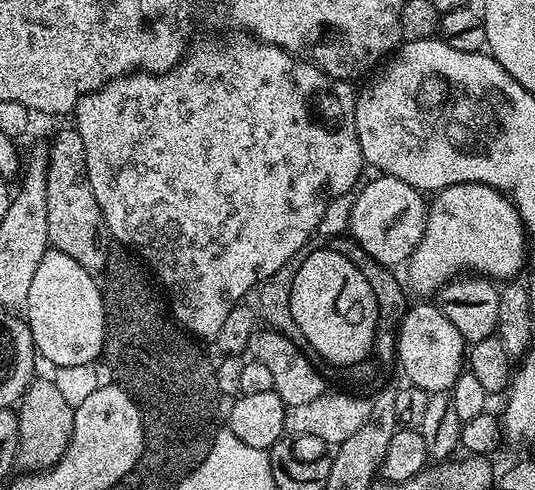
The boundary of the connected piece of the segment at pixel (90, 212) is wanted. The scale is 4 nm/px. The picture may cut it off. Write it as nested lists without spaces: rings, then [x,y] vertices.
[[[74,128],[63,130],[47,146],[47,220],[49,222],[48,243],[54,249],[65,252],[65,256],[73,256],[81,268],[92,272],[102,272],[107,263],[109,235],[103,219],[101,208],[97,204],[97,196],[93,196],[93,188],[87,179],[87,161],[85,160],[85,144],[81,144],[79,131]]]

